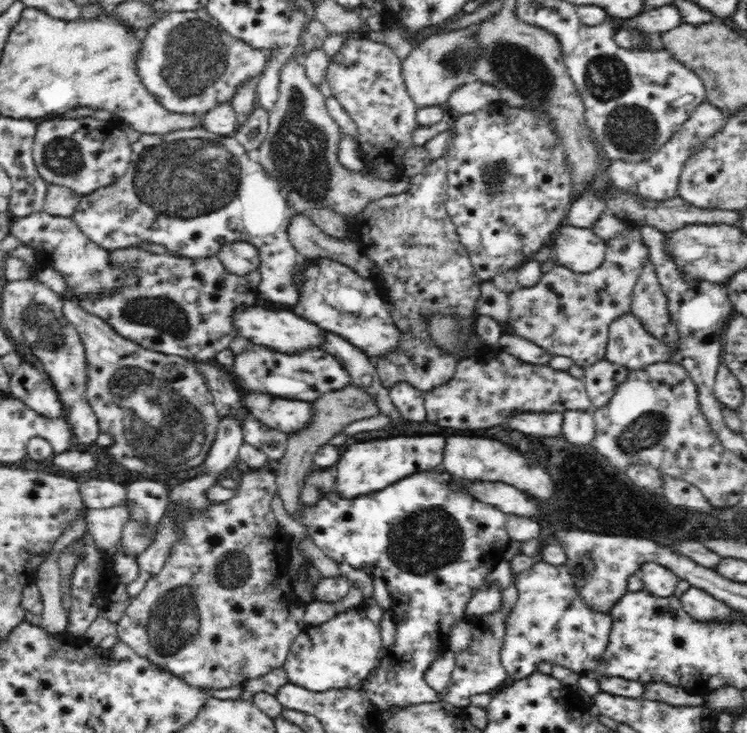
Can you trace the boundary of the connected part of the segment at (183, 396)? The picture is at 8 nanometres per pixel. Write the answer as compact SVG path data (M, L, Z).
M66 298L63 316L78 331L85 346L85 372L88 373L85 399L97 416L101 432L108 432L110 435L111 444L106 447L106 453L129 471L150 476L172 474L200 464L200 459L208 452L208 444L212 444L215 439L222 418L215 407L214 397L208 389L207 380L204 380L204 374L194 368L189 359L154 352L125 339L106 322Z

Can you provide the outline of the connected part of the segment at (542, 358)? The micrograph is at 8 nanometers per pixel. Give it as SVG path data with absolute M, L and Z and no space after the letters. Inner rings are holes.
M503 333L497 347L526 363L536 365L548 365L553 357L542 346L538 346L538 344L534 344L530 340L513 334Z

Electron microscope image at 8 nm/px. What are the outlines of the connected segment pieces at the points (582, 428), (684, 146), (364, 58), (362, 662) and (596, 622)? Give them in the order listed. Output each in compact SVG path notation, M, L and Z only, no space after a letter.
M567 410L563 412L562 432L564 438L572 444L591 444L596 434L592 410Z
M708 102L700 104L691 113L690 118L672 134L671 139L648 160L632 162L614 159L610 161L607 168L608 183L612 183L612 187L617 190L633 192L644 199L670 200L678 197L678 180L684 162L688 162L688 156L696 152L702 146L702 142L706 142L712 134L722 130L725 116L723 111Z
M350 36L344 40L343 48L330 57L325 78L331 90L331 96L345 107L346 113L352 117L359 131L359 148L363 155L366 154L374 168L383 179L400 179L403 177L402 158L412 148L412 132L417 126L417 108L408 94L404 79L401 74L401 62L395 53L384 43L373 42L366 38Z
M362 606L338 613L324 624L306 625L294 639L287 660L282 665L287 673L286 683L312 692L358 688L376 668L383 648L379 625L364 616Z
M542 560L512 580L518 600L505 622L501 663L510 679L535 673L541 663L563 666L578 674L593 671L607 647L613 619L608 613L594 611L580 596L579 581L566 565L551 565Z

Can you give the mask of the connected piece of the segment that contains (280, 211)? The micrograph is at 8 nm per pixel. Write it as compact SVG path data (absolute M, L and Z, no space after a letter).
M194 127L188 129L178 129L177 131L170 131L165 135L156 135L156 133L142 133L139 139L131 144L132 160L127 168L127 171L116 181L114 184L96 189L89 195L81 196L76 210L74 212L74 222L77 227L88 237L88 239L96 245L100 245L102 249L106 248L107 251L115 251L118 249L126 249L135 247L136 244L150 243L163 246L170 256L184 257L184 258L208 258L212 257L223 248L224 245L229 243L249 243L258 250L259 253L259 271L262 276L262 281L257 287L257 295L262 300L276 304L286 304L294 306L297 304L298 288L296 282L297 264L300 259L295 246L291 244L288 238L288 225L292 216L297 212L288 204L285 193L282 192L280 184L274 180L264 167L257 161L251 160L246 153L245 149L236 140L235 136L220 136L212 133L202 127Z

